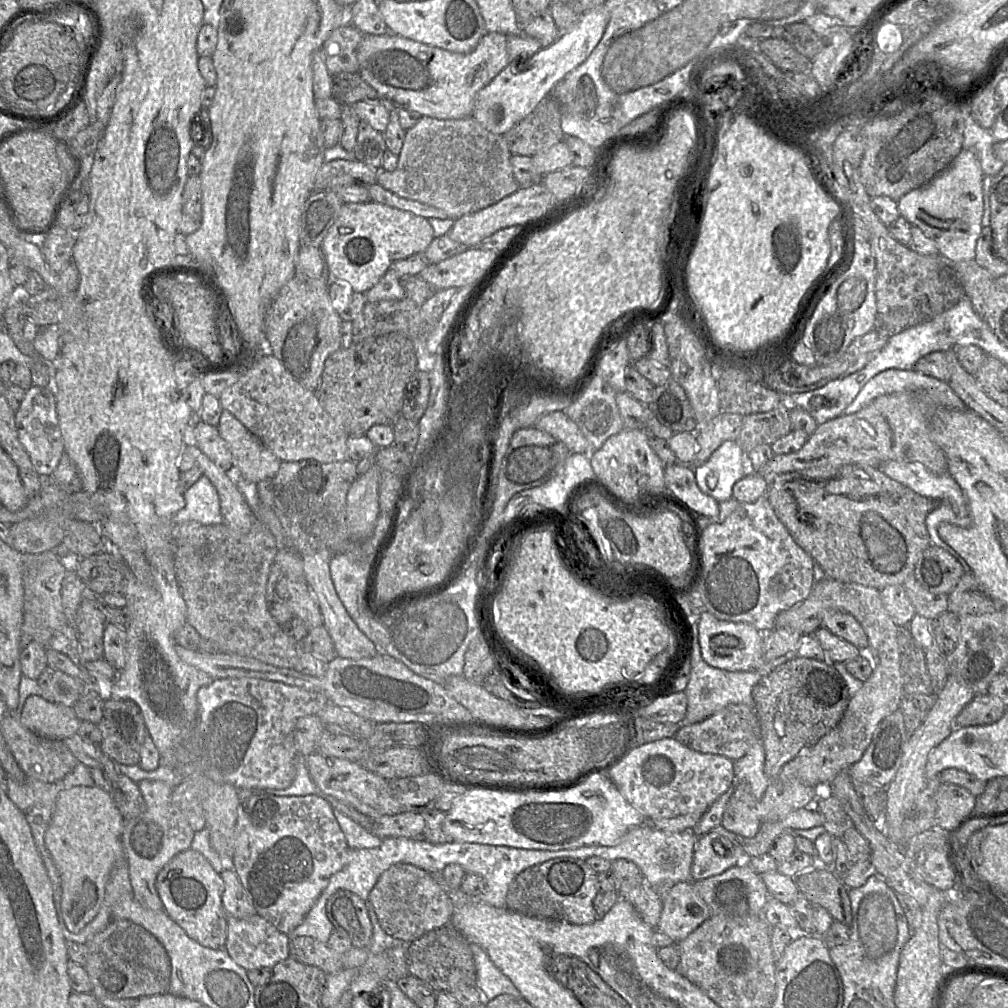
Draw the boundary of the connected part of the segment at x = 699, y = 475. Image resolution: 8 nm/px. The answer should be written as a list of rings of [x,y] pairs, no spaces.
[[[727,440],[722,443],[704,464],[694,468],[695,479],[700,490],[714,498],[717,502],[730,499],[732,497],[733,485],[747,472],[746,455],[734,440]]]

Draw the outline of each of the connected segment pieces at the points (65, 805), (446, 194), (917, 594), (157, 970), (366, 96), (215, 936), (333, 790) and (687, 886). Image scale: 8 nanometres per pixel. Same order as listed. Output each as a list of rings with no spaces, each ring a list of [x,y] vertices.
[[[75,786],[59,793],[51,823],[45,833],[45,846],[58,871],[61,886],[61,912],[68,930],[79,933],[90,923],[103,905],[106,885],[116,861],[123,859],[121,835],[125,819],[109,791],[97,786]]]
[[[422,116],[416,125],[406,130],[398,166],[394,171],[378,170],[377,183],[396,195],[443,210],[449,219],[484,209],[516,192],[520,186],[514,178],[506,139],[486,130],[472,117],[436,119]]]
[[[909,575],[902,585],[916,614],[931,620],[948,611],[949,595],[928,591],[918,583],[913,575]]]
[[[111,919],[87,943],[88,960],[84,966],[98,999],[137,999],[168,993],[171,961],[164,946],[142,926],[129,920]]]
[[[342,72],[332,75],[332,97],[342,105],[356,102],[382,102],[377,91],[359,73]]]
[[[189,848],[174,856],[159,872],[155,886],[164,911],[191,939],[208,948],[224,949],[228,918],[222,902],[224,882],[200,852]]]
[[[316,751],[306,756],[310,777],[320,792],[331,795],[369,817],[395,815],[404,812],[392,795],[387,779],[367,770],[360,763],[326,756]]]
[[[693,881],[676,883],[662,903],[662,913],[655,930],[669,936],[676,944],[710,917],[710,909],[700,897]]]

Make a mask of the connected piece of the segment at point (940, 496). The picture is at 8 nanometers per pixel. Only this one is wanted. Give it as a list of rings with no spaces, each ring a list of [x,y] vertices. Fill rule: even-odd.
[[[891,460],[880,464],[877,468],[891,479],[908,487],[913,492],[933,501],[933,509],[926,517],[926,527],[932,544],[935,544],[952,554],[963,566],[965,572],[973,573],[972,569],[967,565],[961,555],[944,542],[937,532],[937,527],[942,522],[951,523],[960,527],[968,527],[971,524],[968,503],[957,482],[948,473],[934,474],[919,462],[908,463]]]

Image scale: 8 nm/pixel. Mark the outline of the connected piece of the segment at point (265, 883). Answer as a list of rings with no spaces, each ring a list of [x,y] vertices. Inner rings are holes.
[[[255,794],[240,802],[237,838],[231,868],[250,895],[258,915],[289,935],[305,919],[331,877],[350,860],[350,847],[334,816],[331,804],[320,795],[275,796]]]

